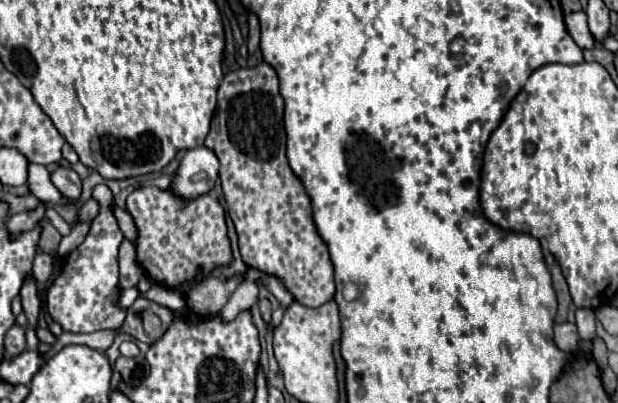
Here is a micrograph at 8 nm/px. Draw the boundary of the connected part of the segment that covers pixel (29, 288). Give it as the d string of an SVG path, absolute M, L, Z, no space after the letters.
M26 277L26 281L22 283L22 289L20 289L20 297L22 297L22 307L28 317L28 323L32 327L36 327L36 319L40 313L40 295L38 295L34 277Z

